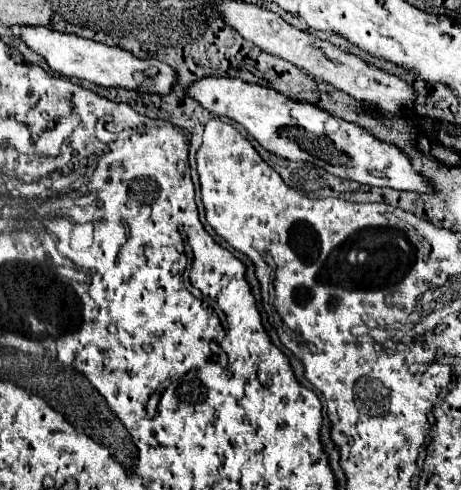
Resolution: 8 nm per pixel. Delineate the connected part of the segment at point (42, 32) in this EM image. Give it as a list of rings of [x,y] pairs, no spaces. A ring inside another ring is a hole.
[[[20,25],[18,27],[18,37],[22,39],[22,43],[34,51],[36,55],[44,57],[46,63],[50,65],[52,71],[66,75],[66,77],[76,77],[82,81],[90,81],[96,85],[104,85],[104,87],[128,87],[128,89],[136,89],[136,73],[144,73],[148,69],[158,69],[158,73],[152,79],[146,79],[144,89],[152,91],[152,93],[168,93],[172,83],[176,81],[176,73],[172,67],[168,67],[166,63],[160,63],[156,59],[138,59],[132,53],[120,49],[120,47],[108,47],[102,43],[96,43],[92,39],[84,39],[78,35],[70,35],[70,33],[60,33],[48,27],[34,27],[34,25]]]

